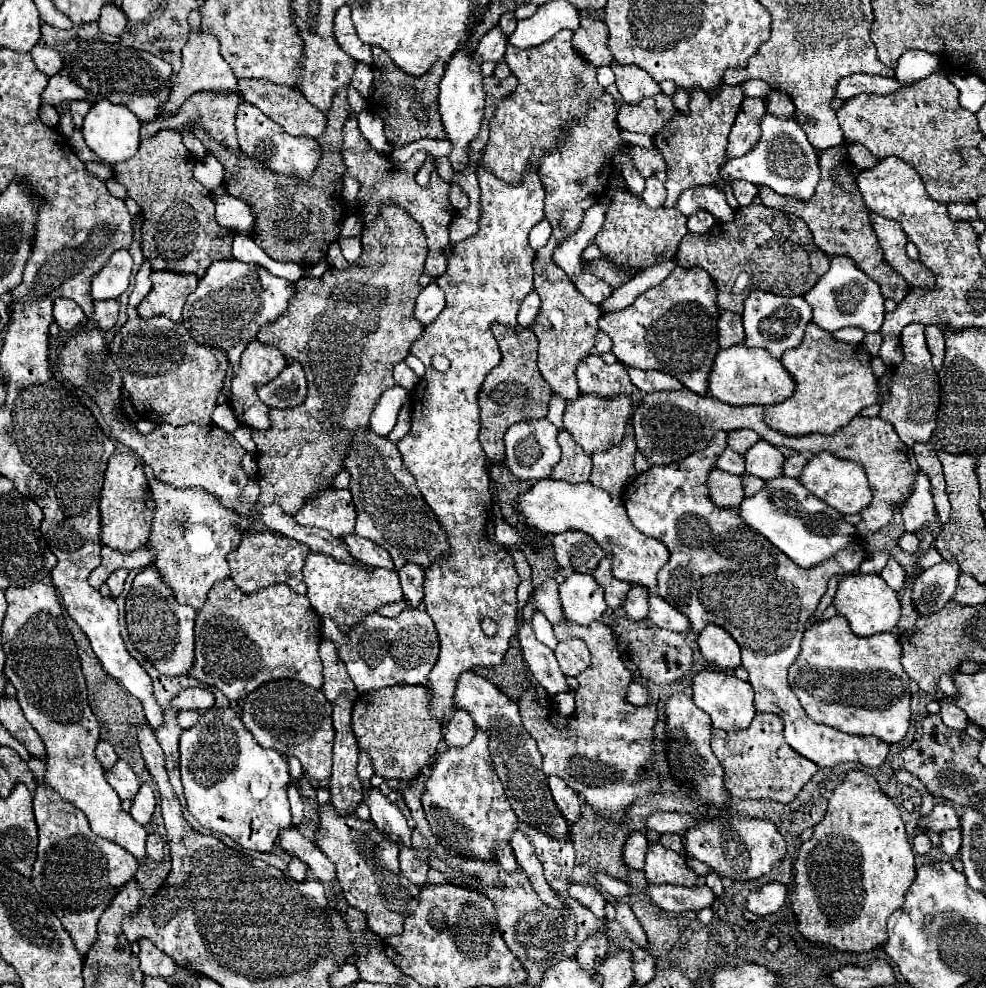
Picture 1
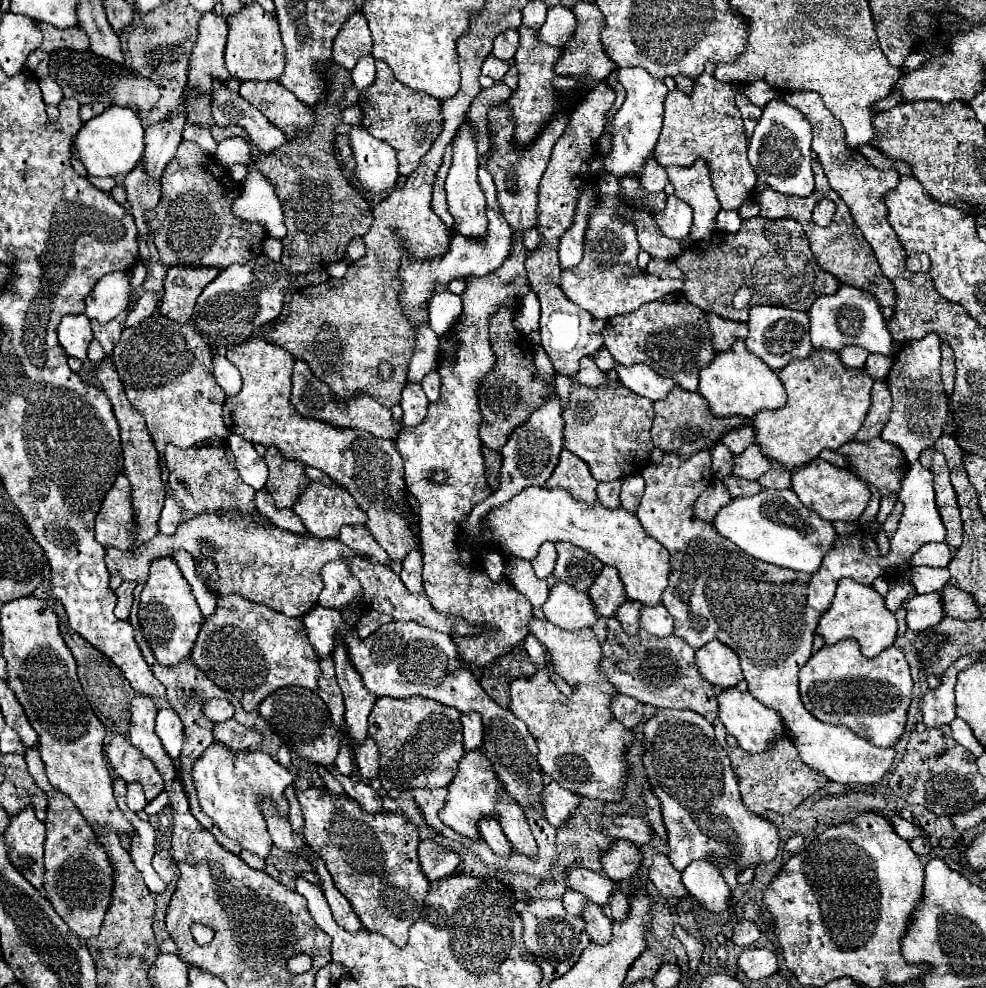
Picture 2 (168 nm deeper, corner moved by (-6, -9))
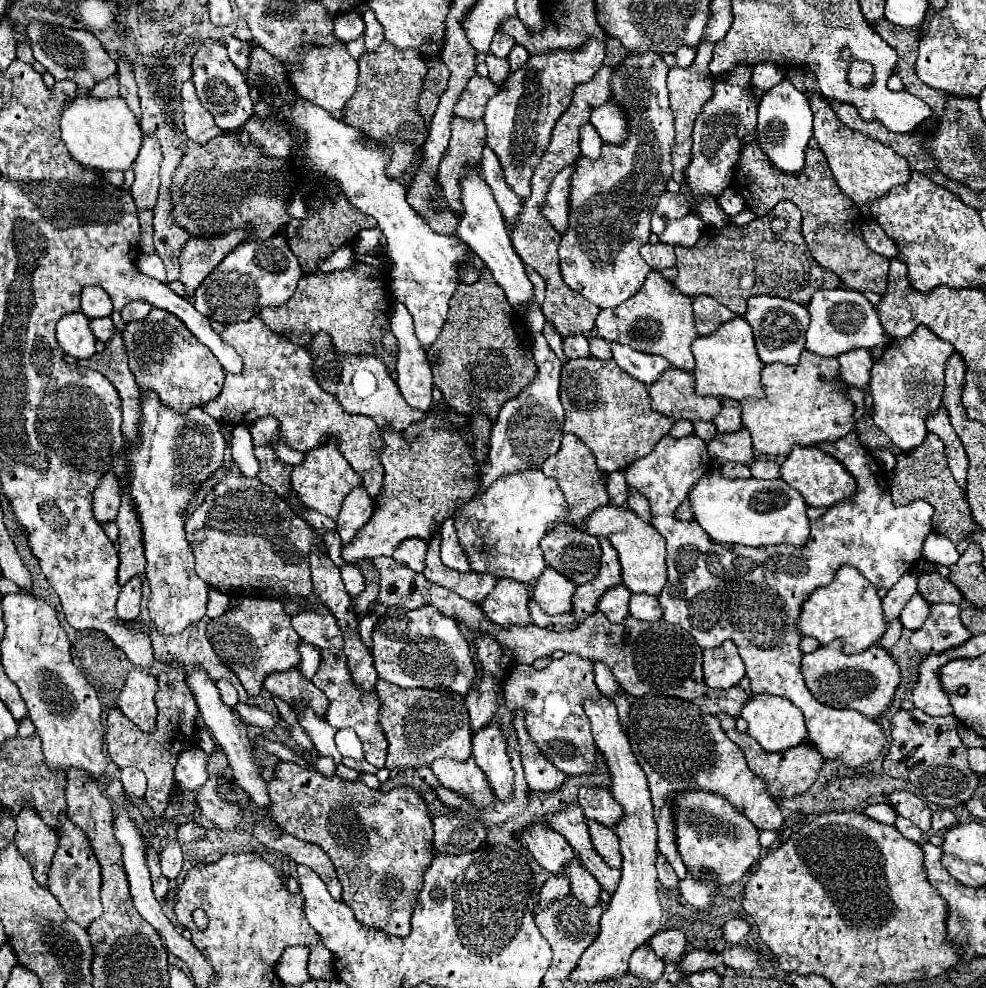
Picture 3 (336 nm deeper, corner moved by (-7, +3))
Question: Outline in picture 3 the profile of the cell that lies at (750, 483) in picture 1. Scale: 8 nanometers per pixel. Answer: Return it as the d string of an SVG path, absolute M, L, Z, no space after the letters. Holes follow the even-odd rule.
M725 462L721 468L719 468L721 476L725 478L751 478L751 472L749 472L749 466L741 466L737 462Z

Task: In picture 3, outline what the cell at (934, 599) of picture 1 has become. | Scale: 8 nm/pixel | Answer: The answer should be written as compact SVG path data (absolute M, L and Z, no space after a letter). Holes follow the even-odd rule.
M915 592L911 596L911 600L905 604L903 612L901 612L901 624L903 624L903 628L907 628L907 630L921 628L923 622L927 620L927 616L929 616L929 608L931 606L921 598L921 594Z

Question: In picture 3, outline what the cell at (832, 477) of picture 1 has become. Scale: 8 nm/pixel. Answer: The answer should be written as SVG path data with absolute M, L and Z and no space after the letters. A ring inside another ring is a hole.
M793 446L793 452L787 456L785 464L781 466L781 478L785 478L789 486L799 490L809 506L823 506L823 508L829 508L837 502L845 502L853 498L857 488L857 482L849 474L849 470L839 460L821 452L815 446L809 446L809 448Z

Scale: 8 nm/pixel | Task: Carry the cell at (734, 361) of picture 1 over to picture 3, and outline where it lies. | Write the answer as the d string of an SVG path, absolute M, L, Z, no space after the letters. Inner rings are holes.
M733 318L729 324L721 326L709 336L699 336L693 342L695 356L695 392L699 396L719 396L719 398L765 398L765 388L761 384L761 370L765 362L757 356L753 332L743 318Z

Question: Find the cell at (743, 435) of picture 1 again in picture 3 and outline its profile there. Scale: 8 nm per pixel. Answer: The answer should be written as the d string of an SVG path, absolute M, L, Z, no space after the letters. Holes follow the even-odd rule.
M723 398L723 410L721 414L715 416L715 426L721 434L731 434L731 432L739 432L743 428L741 422L741 404L737 400L729 400Z

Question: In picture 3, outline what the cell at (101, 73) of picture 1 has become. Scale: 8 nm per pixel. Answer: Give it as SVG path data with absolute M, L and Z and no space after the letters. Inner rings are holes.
M31 22L27 26L27 36L31 40L31 50L37 62L41 62L55 80L73 80L81 90L91 90L97 82L117 74L115 62L101 48L101 42L87 30L73 30L63 26L49 26L41 22Z

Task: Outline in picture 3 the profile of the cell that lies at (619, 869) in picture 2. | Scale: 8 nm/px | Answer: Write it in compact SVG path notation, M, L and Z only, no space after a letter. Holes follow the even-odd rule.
M589 820L587 826L589 826L593 846L603 856L603 860L613 868L621 868L621 852L619 852L617 834L611 828L607 828L603 824L597 824L595 820Z

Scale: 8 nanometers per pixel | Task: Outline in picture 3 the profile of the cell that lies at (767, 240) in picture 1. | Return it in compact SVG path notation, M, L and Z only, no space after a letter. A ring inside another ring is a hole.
M779 202L771 212L767 212L761 218L755 218L753 222L739 226L739 224L725 224L721 228L707 226L701 232L701 238L697 240L695 246L685 248L685 246L675 246L677 254L677 268L679 274L675 276L673 284L687 296L695 298L701 294L713 296L719 300L723 306L733 310L737 316L745 314L745 304L751 296L755 294L773 294L779 298L789 298L797 304L809 304L813 294L823 288L839 288L841 280L837 274L831 270L823 268L817 264L817 260L811 256L803 236L801 236L801 210L791 204L791 202Z

